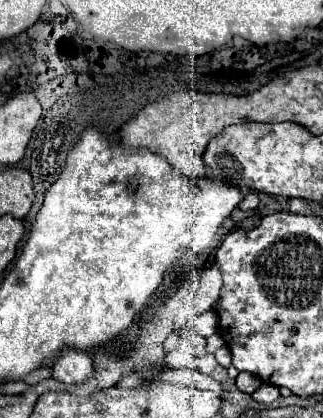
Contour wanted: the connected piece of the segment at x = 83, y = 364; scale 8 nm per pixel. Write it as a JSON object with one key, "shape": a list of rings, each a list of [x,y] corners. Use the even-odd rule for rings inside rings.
{"shape":[[[68,348],[66,352],[62,352],[62,356],[58,356],[58,360],[54,362],[52,368],[54,368],[56,380],[60,380],[64,384],[80,384],[90,378],[94,364],[92,364],[92,356],[88,352]]]}

